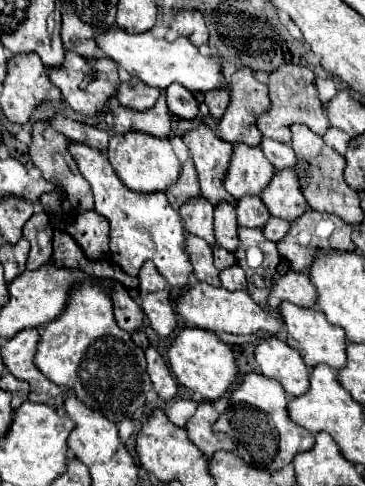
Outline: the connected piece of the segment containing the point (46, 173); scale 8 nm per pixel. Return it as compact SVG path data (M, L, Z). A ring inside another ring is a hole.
M34 122L32 128L32 146L30 146L30 160L34 162L34 166L42 172L42 178L52 182L52 184L60 184L66 190L66 198L70 200L70 204L74 206L76 214L88 212L94 208L94 200L92 200L92 190L90 184L82 178L72 154L68 152L70 140L56 132L48 122Z

